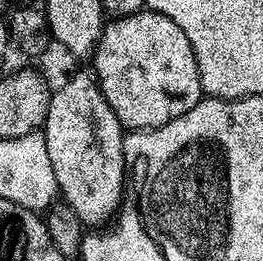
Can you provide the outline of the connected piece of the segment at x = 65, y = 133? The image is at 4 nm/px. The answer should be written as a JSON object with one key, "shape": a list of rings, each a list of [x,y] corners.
{"shape":[[[76,70],[66,85],[51,94],[44,124],[49,160],[61,198],[87,228],[108,222],[122,203],[122,186],[126,183],[126,151],[122,148],[122,134],[122,122],[116,117],[116,113],[112,113],[112,105],[108,105],[104,93],[98,87],[98,80],[89,70]]]}

